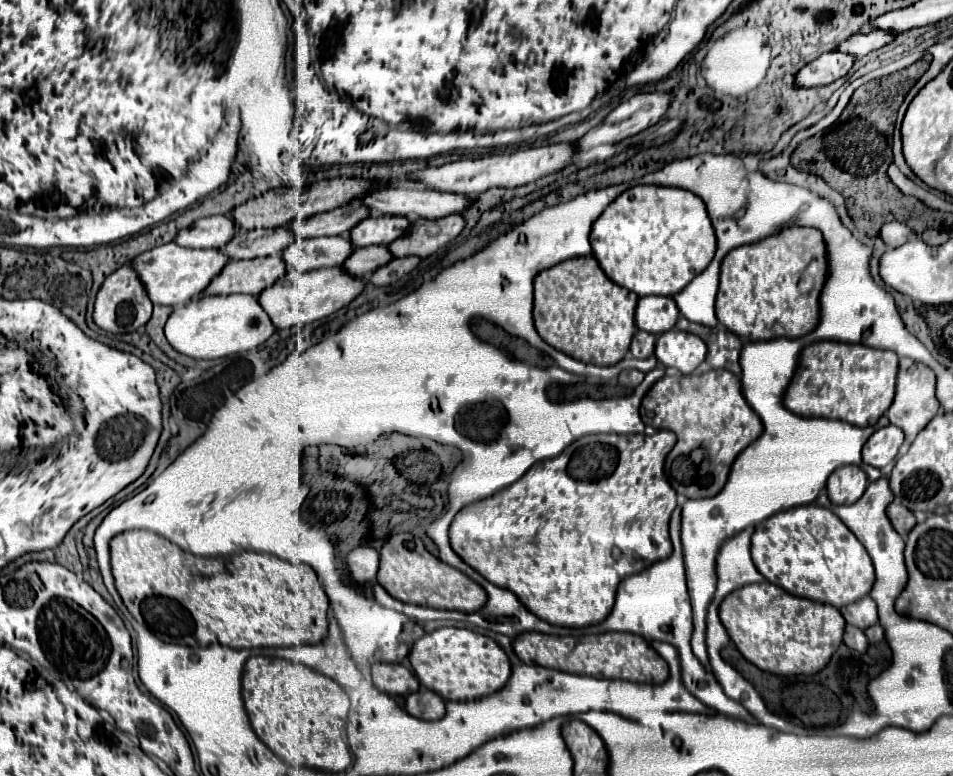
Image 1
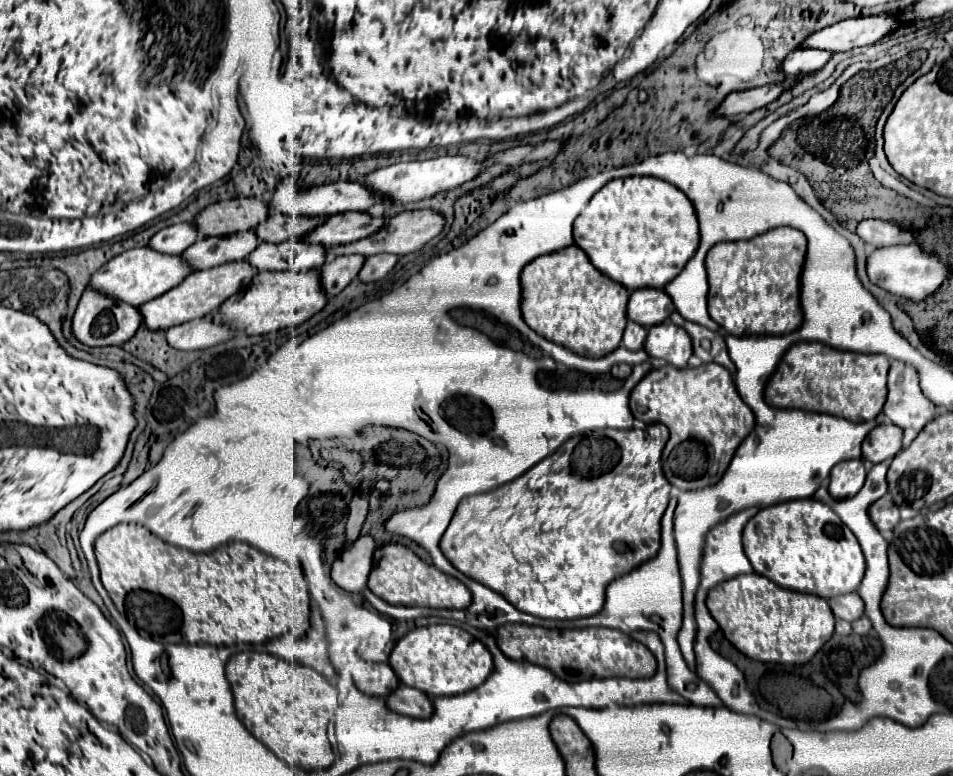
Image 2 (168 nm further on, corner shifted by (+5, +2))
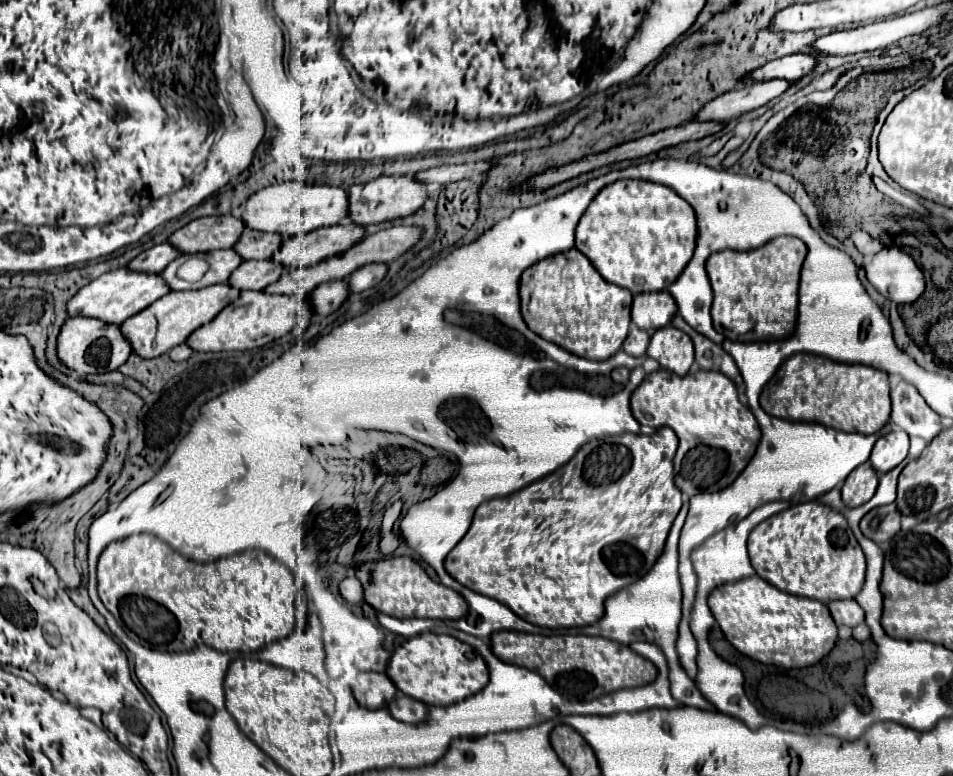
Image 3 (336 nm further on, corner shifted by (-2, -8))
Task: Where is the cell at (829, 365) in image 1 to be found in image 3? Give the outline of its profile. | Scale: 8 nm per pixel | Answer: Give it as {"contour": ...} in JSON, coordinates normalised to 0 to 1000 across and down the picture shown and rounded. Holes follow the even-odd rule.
{"contour":[[[856,456],[829,459],[802,497],[797,523],[804,534],[856,544],[884,557],[917,559],[934,539],[932,482],[905,469],[881,469]]]}

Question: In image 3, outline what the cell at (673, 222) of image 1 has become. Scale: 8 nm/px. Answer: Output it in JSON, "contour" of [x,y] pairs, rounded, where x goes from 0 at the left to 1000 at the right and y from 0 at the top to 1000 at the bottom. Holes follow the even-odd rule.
{"contour":[[[648,232],[634,240],[615,276],[604,291],[604,320],[621,338],[621,343],[642,366],[659,371],[663,379],[699,374],[718,343],[724,338],[730,317],[730,281],[726,265],[716,258],[707,245],[695,237],[676,232]]]}

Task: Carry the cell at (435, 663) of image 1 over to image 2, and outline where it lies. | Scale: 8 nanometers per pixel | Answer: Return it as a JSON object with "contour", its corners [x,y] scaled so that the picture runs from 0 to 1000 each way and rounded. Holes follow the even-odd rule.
{"contour":[[[456,804],[435,809],[425,817],[412,835],[408,848],[410,861],[423,876],[448,897],[477,897],[505,884],[517,866],[517,845],[501,822],[482,807]]]}

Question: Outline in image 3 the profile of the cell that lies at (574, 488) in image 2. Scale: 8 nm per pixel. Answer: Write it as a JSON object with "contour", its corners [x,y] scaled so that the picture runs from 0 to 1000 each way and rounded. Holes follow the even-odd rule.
{"contour":[[[693,552],[684,562],[676,559],[651,559],[651,562],[640,562],[632,567],[621,567],[609,577],[609,582],[590,603],[583,608],[558,621],[556,626],[529,639],[529,642],[516,642],[508,647],[508,652],[502,652],[497,670],[495,670],[495,683],[487,691],[487,698],[474,709],[474,714],[468,716],[468,735],[474,745],[478,745],[485,755],[491,755],[493,760],[499,760],[512,771],[520,771],[523,776],[531,778],[539,791],[544,791],[548,799],[562,804],[562,807],[573,807],[573,809],[586,809],[586,807],[617,807],[621,802],[630,799],[630,791],[634,791],[634,773],[653,760],[655,755],[661,755],[663,750],[672,747],[680,735],[686,729],[688,719],[693,716],[693,709],[697,706],[701,683],[716,652],[714,644],[714,631],[707,624],[707,585],[711,577],[711,564],[705,552]]]}

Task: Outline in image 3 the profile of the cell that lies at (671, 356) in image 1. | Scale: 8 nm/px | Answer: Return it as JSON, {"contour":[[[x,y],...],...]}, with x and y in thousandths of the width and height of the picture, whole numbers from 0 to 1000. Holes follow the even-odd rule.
{"contour":[[[707,420],[688,425],[682,436],[678,456],[690,464],[697,477],[703,477],[711,485],[718,485],[728,466],[728,446],[724,433]]]}

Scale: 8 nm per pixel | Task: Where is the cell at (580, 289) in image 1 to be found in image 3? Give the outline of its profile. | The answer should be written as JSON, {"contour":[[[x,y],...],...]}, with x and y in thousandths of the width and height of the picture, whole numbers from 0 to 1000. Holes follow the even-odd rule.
{"contour":[[[598,320],[548,351],[546,394],[554,423],[565,433],[611,461],[634,464],[646,456],[659,433],[663,379],[646,366],[638,366],[609,322]]]}

